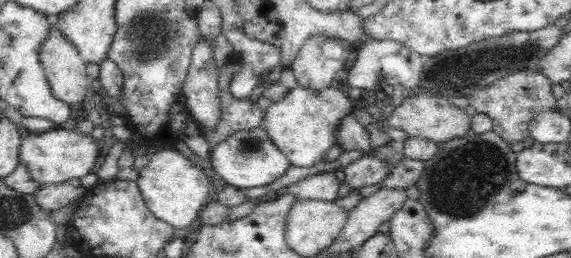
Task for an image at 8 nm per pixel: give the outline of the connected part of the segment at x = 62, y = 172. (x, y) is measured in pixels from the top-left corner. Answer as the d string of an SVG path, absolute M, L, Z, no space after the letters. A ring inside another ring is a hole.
M54 128L42 133L27 132L27 136L22 137L18 160L27 167L33 183L39 186L60 184L72 178L81 179L91 173L91 168L99 156L99 142L100 140L93 140L91 134L79 134L73 129Z

